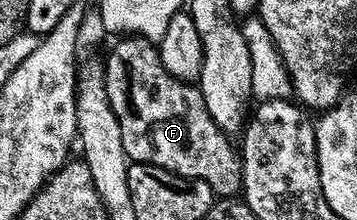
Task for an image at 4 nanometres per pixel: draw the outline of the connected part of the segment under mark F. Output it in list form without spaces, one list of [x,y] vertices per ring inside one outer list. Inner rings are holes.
[[[139,35],[120,37],[112,47],[108,59],[103,60],[106,93],[110,101],[110,109],[114,109],[114,117],[118,117],[118,125],[122,129],[122,149],[132,163],[149,163],[158,165],[170,173],[178,173],[187,179],[206,181],[210,185],[213,196],[236,197],[241,194],[242,165],[237,144],[218,125],[214,125],[214,117],[206,109],[206,101],[202,97],[199,86],[174,77],[162,65],[157,44],[151,39],[142,39]]]

